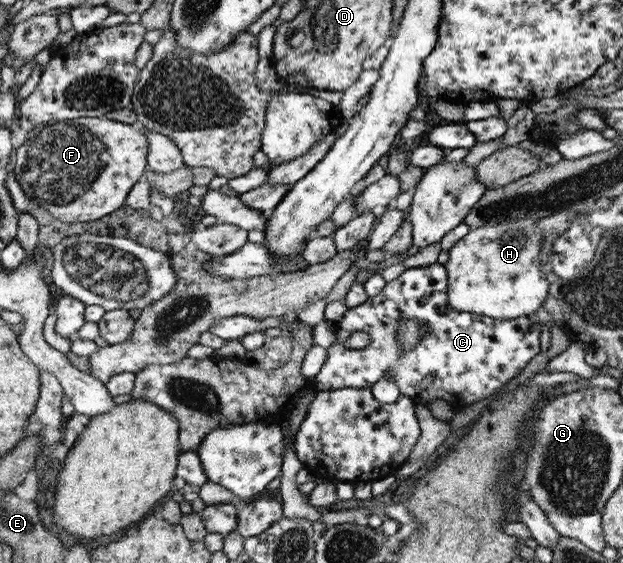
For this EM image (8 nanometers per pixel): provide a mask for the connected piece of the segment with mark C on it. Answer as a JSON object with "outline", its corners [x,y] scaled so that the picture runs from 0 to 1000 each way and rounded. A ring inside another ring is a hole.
{"outline":[[[706,464],[689,472],[650,478],[645,488],[621,501],[607,524],[587,529],[584,538],[571,545],[559,547],[551,565],[535,577],[539,609],[523,620],[523,639],[502,670],[509,694],[596,689],[604,677],[618,670],[632,677],[642,698],[658,705],[668,718],[687,719],[697,709],[714,709],[737,726],[803,698],[815,677],[835,666],[851,638],[868,625],[867,579],[849,561],[801,568],[761,554],[729,552],[719,538],[717,481]],[[645,565],[671,568],[685,584],[681,604],[657,623],[650,623],[636,600]],[[575,588],[594,597],[594,613],[581,620],[555,618],[554,606]]]}

